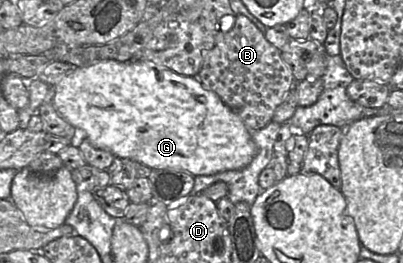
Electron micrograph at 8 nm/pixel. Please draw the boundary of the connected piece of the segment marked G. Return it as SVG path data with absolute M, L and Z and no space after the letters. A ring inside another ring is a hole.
M141 59L125 62L103 60L85 67L74 67L54 86L51 102L57 112L75 129L80 129L82 131L82 136L87 138L93 146L108 150L116 157L131 159L138 163L145 164L151 169L180 169L189 172L195 177L213 175L224 171L243 169L252 162L257 153L257 146L252 139L251 131L246 127L239 115L226 105L216 93L206 89L195 76L178 74L151 61Z

